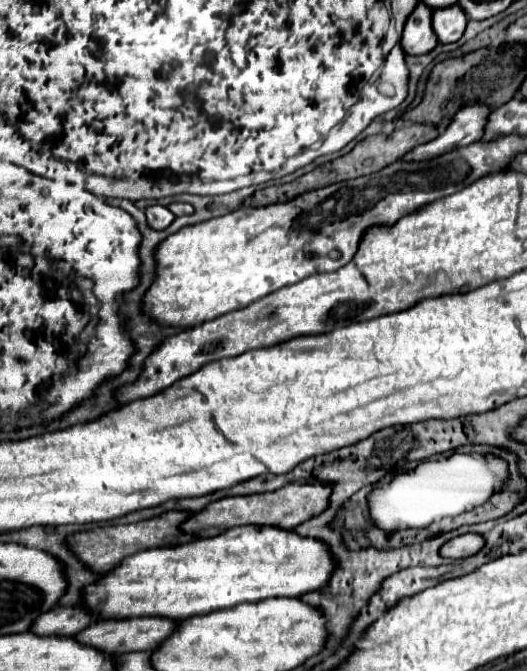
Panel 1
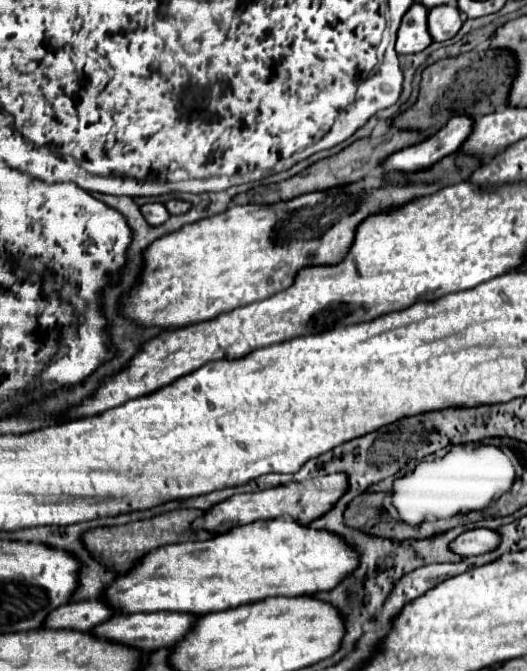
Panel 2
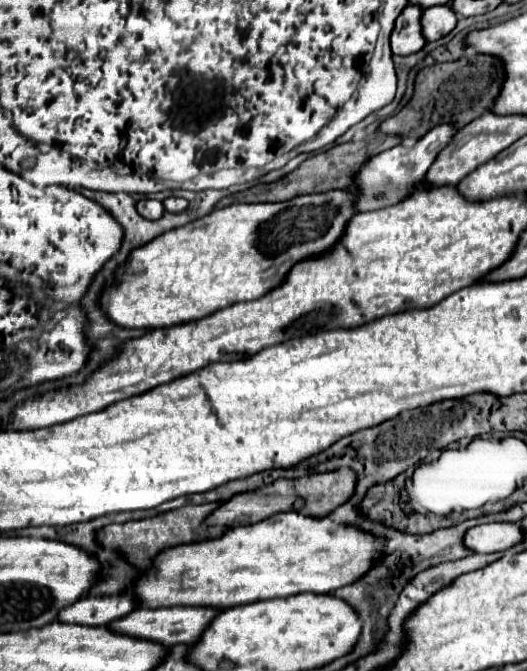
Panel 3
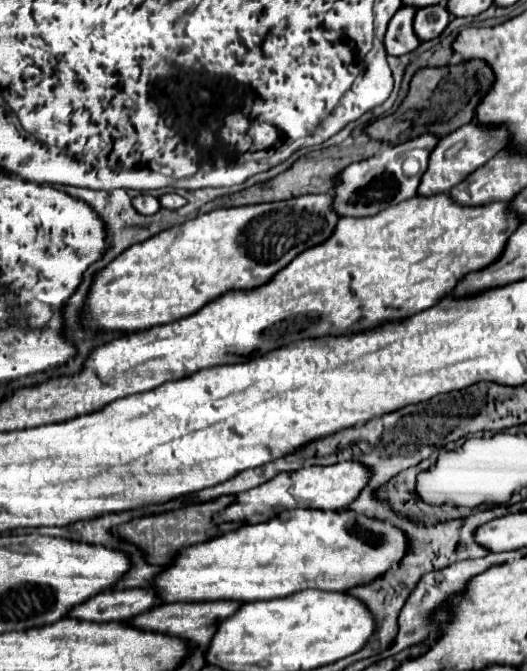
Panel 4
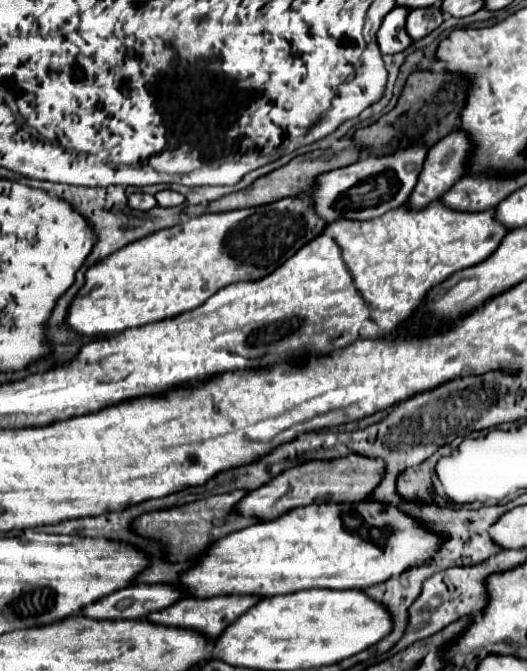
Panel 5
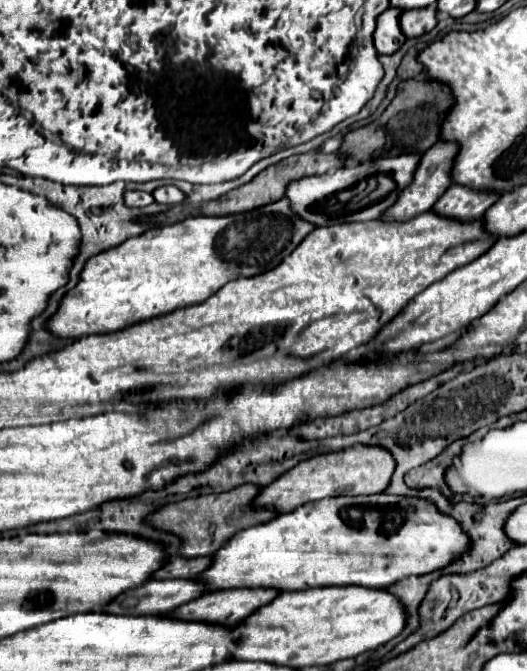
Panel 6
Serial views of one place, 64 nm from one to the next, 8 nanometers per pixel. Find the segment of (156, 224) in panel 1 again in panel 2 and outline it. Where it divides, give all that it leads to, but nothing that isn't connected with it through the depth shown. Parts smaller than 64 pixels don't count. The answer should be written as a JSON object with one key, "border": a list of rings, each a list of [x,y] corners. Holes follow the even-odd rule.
{"border":[[[160,202],[144,204],[140,210],[142,210],[142,214],[144,214],[144,218],[146,218],[146,222],[148,222],[150,226],[160,226],[160,224],[164,224],[164,222],[170,218],[168,210],[166,210],[164,204],[160,204]]]}

